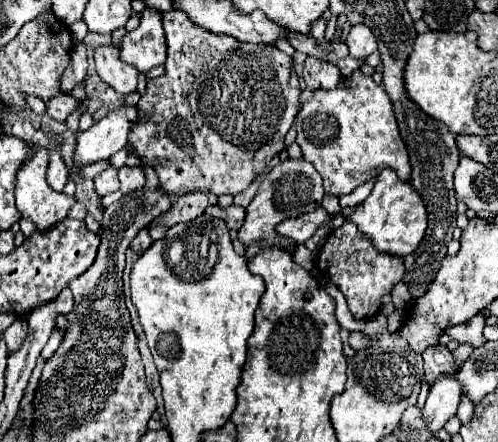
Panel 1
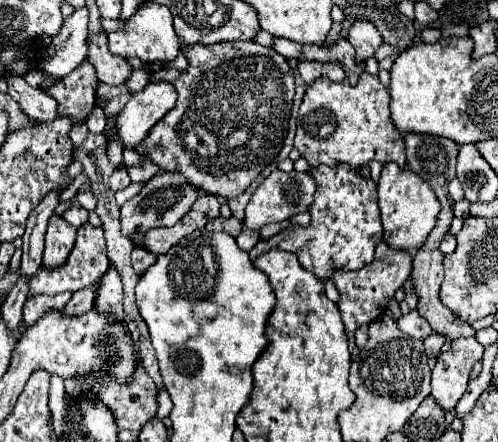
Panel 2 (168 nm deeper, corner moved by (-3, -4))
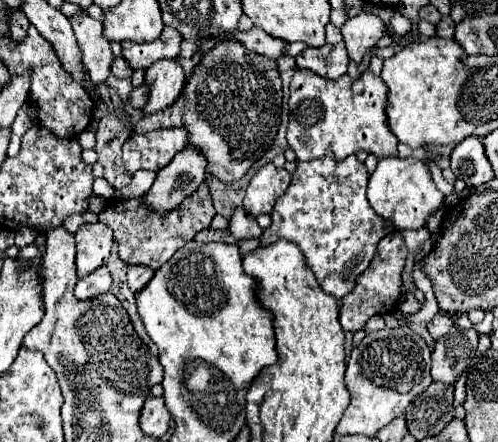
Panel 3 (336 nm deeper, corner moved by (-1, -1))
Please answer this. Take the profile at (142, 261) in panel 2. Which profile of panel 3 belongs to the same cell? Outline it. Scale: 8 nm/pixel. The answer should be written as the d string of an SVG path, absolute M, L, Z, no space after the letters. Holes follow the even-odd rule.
M133 266L133 268L129 268L127 270L127 284L129 284L131 292L137 294L139 290L143 290L149 284L149 280L153 278L153 274L155 272L151 268L147 268L147 266Z

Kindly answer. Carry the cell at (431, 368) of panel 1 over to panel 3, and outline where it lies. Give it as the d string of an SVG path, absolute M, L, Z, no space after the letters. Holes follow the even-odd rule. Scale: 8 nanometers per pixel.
M439 312L439 314L427 324L427 332L433 336L433 340L437 340L437 338L441 338L443 334L447 334L453 324L455 324L455 322L453 322L453 318L451 318L449 314Z

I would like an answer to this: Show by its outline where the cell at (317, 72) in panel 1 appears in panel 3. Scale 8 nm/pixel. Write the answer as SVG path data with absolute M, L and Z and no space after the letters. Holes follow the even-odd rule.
M325 44L323 48L305 48L297 58L297 68L311 70L329 80L337 80L347 72L349 56L345 44Z

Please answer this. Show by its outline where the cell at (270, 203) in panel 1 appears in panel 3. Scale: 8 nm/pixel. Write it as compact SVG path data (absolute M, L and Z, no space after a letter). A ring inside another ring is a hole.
M265 164L263 168L257 170L257 174L251 178L247 186L247 194L243 200L245 210L249 210L253 218L257 218L259 214L271 214L275 200L281 194L285 194L289 182L291 174L285 168L279 170L273 164Z

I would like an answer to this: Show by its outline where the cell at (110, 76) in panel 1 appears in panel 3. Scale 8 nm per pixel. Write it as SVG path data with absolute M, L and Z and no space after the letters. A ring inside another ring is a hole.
M87 12L71 16L77 44L83 52L83 64L91 76L93 84L101 84L109 78L109 68L113 62L113 52L109 40L103 38L103 26L99 20L91 18Z

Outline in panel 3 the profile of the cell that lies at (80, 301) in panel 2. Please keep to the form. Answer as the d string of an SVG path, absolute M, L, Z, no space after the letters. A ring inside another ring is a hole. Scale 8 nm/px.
M101 266L101 268L93 270L91 274L87 274L85 278L79 278L79 280L77 280L75 296L77 296L79 300L89 300L89 298L95 298L95 296L99 296L99 294L109 292L109 288L111 288L109 268L107 268L107 266Z

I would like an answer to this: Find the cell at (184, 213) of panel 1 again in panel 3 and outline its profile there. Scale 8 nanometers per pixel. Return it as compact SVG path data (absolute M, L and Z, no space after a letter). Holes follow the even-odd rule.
M207 184L199 186L191 196L187 196L177 208L159 212L147 208L139 198L133 200L111 200L99 214L99 222L107 224L115 232L119 258L129 266L149 266L159 270L177 250L185 246L185 242L193 240L203 228L211 224L215 216L213 202L209 198Z

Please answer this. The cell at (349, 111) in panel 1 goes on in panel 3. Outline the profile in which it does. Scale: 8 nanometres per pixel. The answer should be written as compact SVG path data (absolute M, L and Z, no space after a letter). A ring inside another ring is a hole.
M295 70L291 80L291 96L289 96L289 126L287 126L287 142L291 150L297 154L297 160L313 160L321 158L327 150L333 150L335 160L343 160L359 150L375 154L377 158L397 156L397 138L385 126L385 108L387 108L387 86L375 76L371 70L365 70L357 80L351 80L347 74L339 80L327 80L309 70Z

